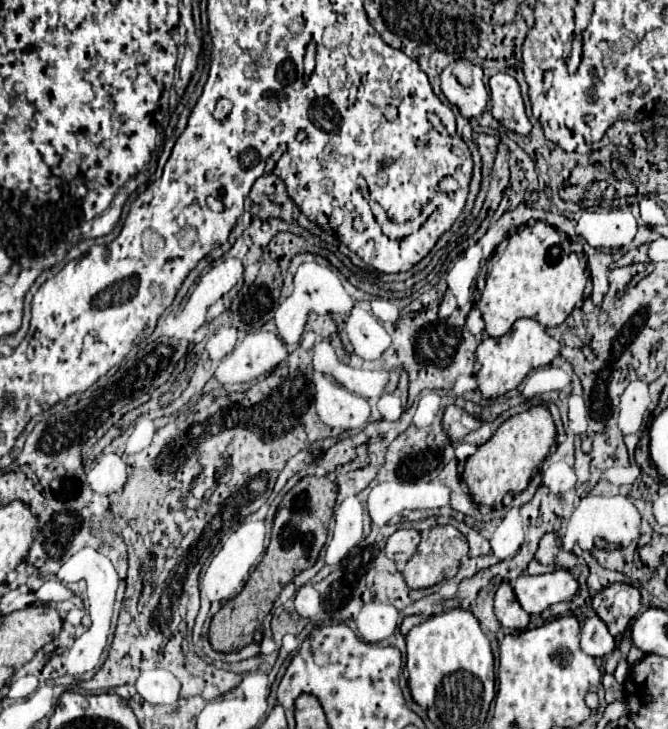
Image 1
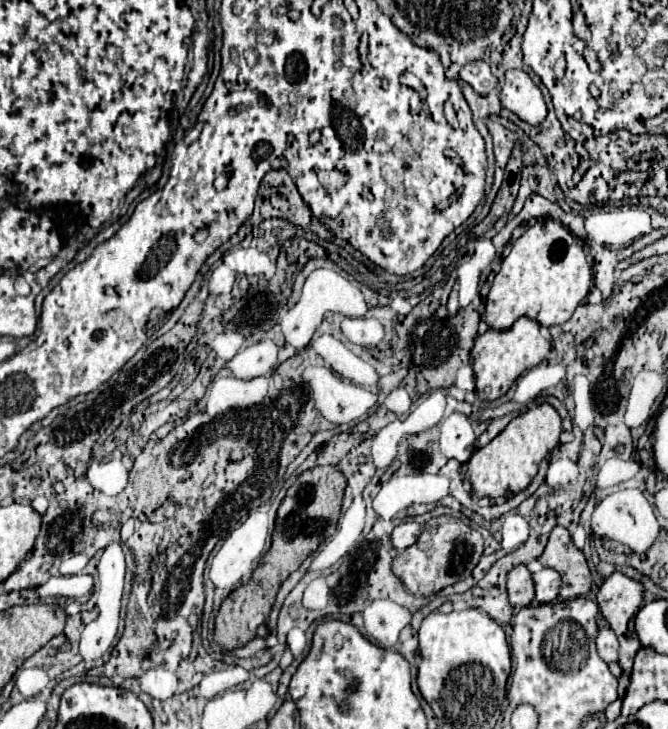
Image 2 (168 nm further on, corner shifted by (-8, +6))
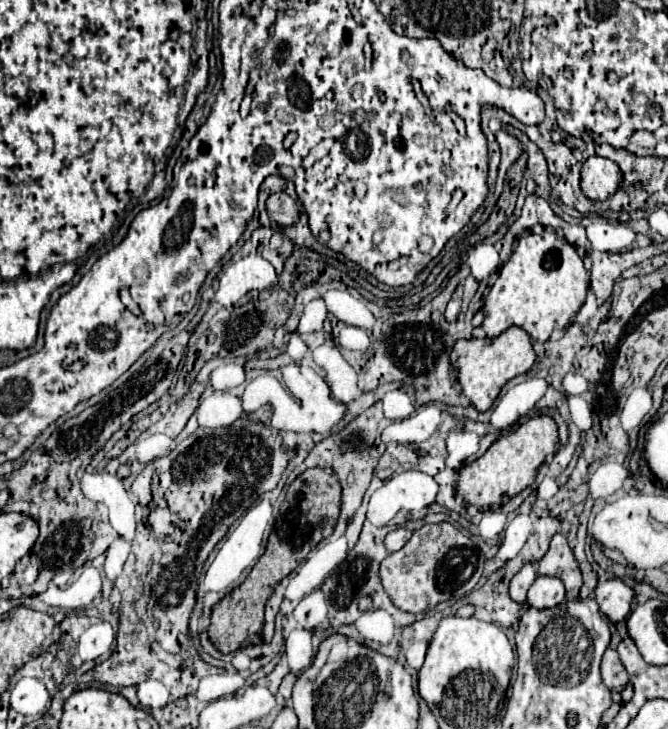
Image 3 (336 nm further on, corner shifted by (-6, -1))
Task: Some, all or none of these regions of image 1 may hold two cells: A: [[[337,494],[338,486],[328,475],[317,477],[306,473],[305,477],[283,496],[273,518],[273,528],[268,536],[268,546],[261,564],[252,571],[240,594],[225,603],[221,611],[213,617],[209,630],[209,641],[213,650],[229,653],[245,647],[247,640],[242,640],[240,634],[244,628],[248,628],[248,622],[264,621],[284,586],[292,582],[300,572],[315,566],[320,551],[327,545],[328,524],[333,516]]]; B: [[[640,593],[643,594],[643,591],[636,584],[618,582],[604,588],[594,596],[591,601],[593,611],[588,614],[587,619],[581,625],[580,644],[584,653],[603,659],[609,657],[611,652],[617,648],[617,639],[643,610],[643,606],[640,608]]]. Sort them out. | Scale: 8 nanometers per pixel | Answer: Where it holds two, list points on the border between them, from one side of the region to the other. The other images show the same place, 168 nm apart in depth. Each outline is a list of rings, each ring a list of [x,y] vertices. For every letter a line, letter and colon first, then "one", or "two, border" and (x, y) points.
A: one
B: two, border (592, 612), (603, 622), (607, 630), (617, 638)

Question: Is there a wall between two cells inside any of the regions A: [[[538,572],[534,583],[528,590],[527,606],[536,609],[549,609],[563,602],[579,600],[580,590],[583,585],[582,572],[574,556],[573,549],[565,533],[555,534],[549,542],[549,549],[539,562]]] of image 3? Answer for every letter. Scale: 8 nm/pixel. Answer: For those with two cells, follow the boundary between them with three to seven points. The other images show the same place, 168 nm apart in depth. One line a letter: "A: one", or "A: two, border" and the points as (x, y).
A: two, border (538, 575), (556, 576), (563, 584), (565, 601)

